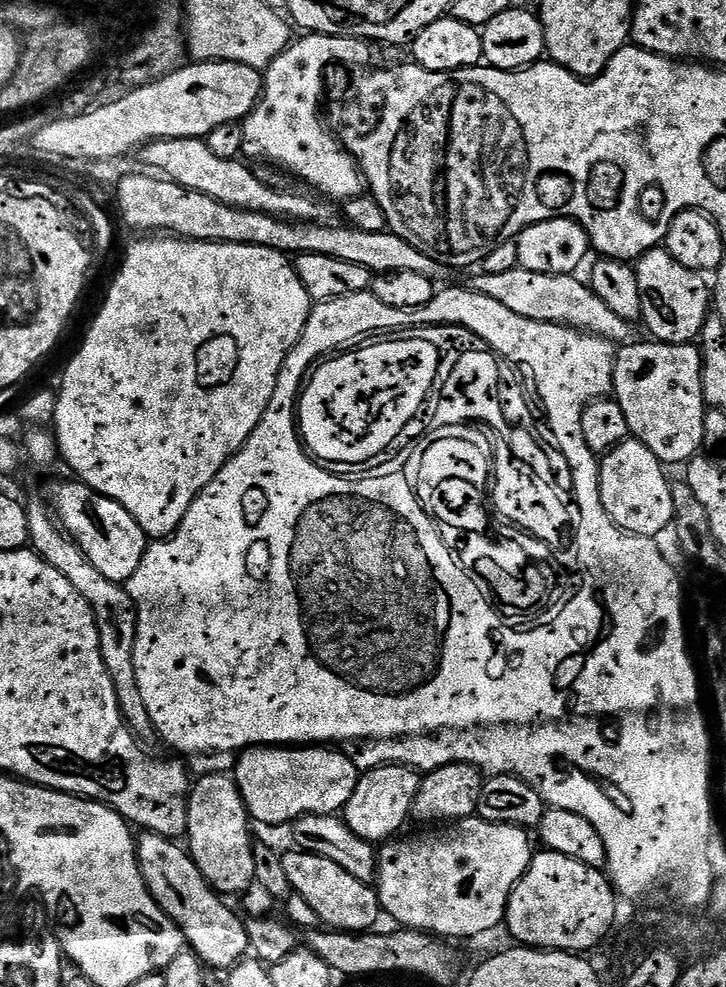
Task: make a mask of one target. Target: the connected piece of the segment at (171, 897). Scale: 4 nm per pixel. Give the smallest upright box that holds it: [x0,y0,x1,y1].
[138,832,249,970]

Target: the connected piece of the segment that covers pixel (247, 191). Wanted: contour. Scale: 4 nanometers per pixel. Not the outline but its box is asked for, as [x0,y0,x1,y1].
[142,139,338,222]

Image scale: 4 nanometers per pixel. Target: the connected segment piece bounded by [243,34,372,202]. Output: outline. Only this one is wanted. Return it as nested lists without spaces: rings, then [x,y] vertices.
[[[304,34],[293,39],[288,49],[269,64],[264,77],[264,94],[256,109],[243,121],[244,151],[249,161],[267,162],[317,188],[329,201],[347,202],[366,192],[366,181],[354,157],[336,139],[320,117],[324,75],[331,64],[364,64],[372,52],[367,43],[351,36]]]

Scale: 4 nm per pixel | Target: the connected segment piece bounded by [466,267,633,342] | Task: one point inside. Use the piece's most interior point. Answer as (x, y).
(550, 299)

